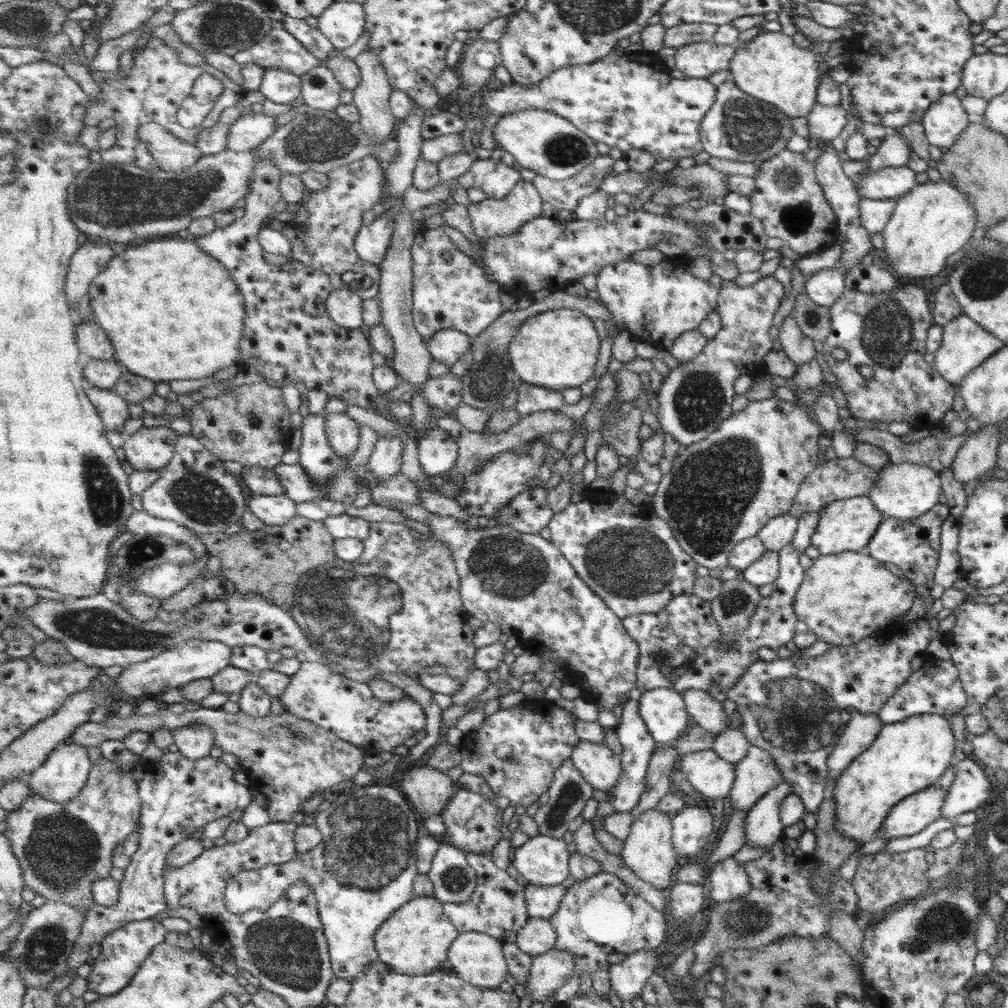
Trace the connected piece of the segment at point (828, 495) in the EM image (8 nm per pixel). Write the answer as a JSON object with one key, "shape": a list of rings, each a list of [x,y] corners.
{"shape":[[[852,458],[824,460],[822,464],[817,464],[815,469],[801,482],[787,514],[791,518],[799,519],[801,514],[819,512],[827,504],[831,504],[835,500],[847,500],[847,498],[853,498],[853,496],[865,496],[869,493],[871,485],[875,483],[875,479],[877,479],[877,472],[876,470],[867,468],[859,460]]]}

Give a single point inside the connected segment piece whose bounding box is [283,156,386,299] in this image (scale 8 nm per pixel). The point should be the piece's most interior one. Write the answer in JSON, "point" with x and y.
{"point":[323,231]}

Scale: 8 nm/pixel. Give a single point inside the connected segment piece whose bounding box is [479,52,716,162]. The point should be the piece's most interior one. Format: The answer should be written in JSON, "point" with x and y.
{"point":[627,105]}

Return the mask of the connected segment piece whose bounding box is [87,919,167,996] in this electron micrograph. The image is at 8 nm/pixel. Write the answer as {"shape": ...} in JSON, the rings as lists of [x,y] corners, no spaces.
{"shape":[[[155,919],[134,920],[111,932],[97,947],[93,971],[87,978],[88,988],[102,996],[117,995],[117,992],[124,990],[133,981],[145,960],[153,953],[153,949],[165,943],[165,934],[167,930],[162,920]]]}

